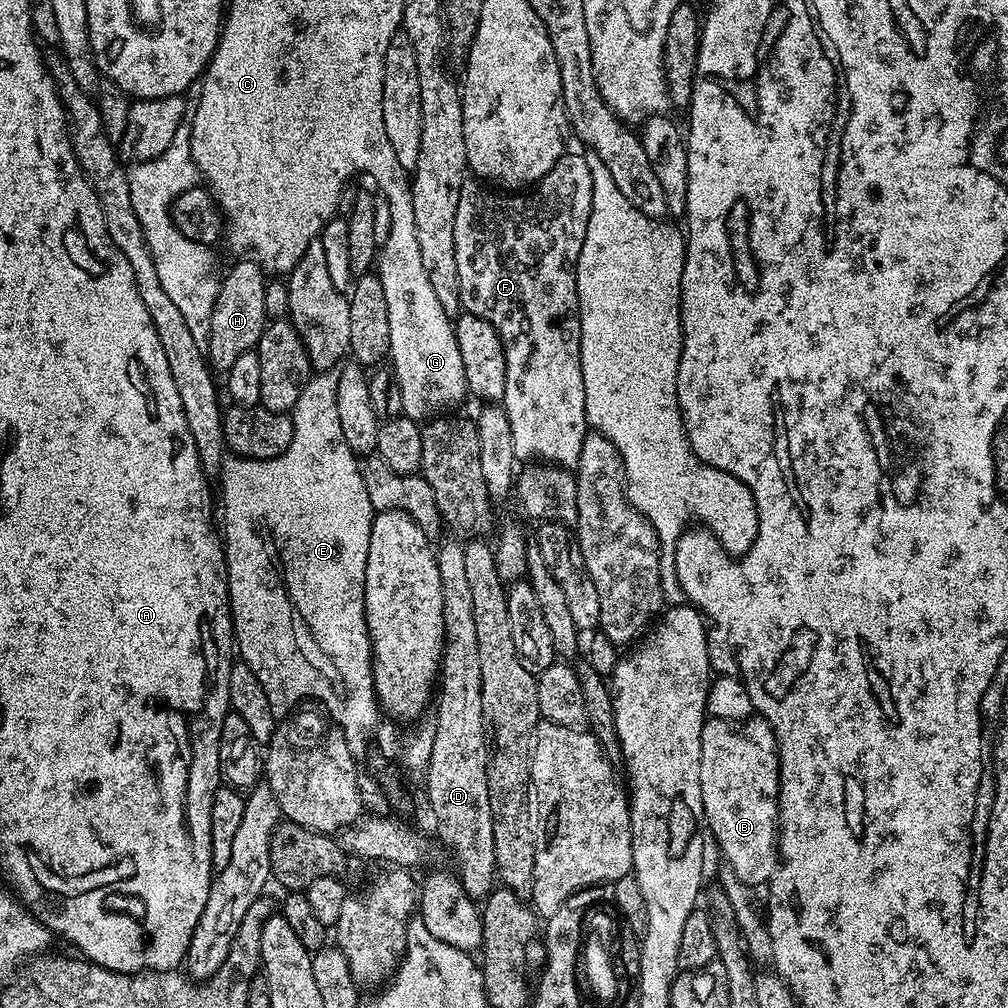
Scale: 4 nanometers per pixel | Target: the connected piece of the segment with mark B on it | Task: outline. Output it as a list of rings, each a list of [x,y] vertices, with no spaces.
[[[763,718],[747,720],[705,719],[702,726],[702,802],[707,831],[720,843],[727,867],[738,878],[738,882],[749,884],[757,880],[767,885],[776,873],[778,863],[778,825],[780,822],[780,753],[776,746],[776,735],[768,721]]]

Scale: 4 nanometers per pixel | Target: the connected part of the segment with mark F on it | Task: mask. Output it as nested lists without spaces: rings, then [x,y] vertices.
[[[565,154],[558,158],[556,165],[545,174],[543,180],[535,185],[534,190],[525,191],[528,192],[525,196],[507,196],[504,192],[507,191],[493,190],[481,183],[479,179],[468,178],[465,179],[462,190],[458,194],[458,214],[454,214],[454,262],[458,262],[460,306],[463,311],[490,322],[490,326],[498,330],[498,338],[502,342],[506,358],[506,386],[502,405],[509,416],[517,461],[551,462],[553,465],[572,470],[580,461],[582,442],[590,431],[586,418],[586,390],[582,382],[582,366],[580,365],[580,307],[576,293],[576,263],[578,254],[582,250],[582,242],[586,238],[586,222],[590,222],[590,206],[594,195],[594,168],[589,164],[587,155]]]

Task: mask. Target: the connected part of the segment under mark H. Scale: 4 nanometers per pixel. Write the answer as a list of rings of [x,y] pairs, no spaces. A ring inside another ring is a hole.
[[[255,259],[240,260],[228,272],[228,277],[220,280],[220,293],[214,302],[214,314],[210,318],[210,330],[208,331],[208,342],[206,345],[206,359],[217,373],[227,373],[230,366],[247,352],[253,351],[256,344],[262,338],[266,327],[266,317],[264,315],[264,285],[266,283],[266,273]]]

